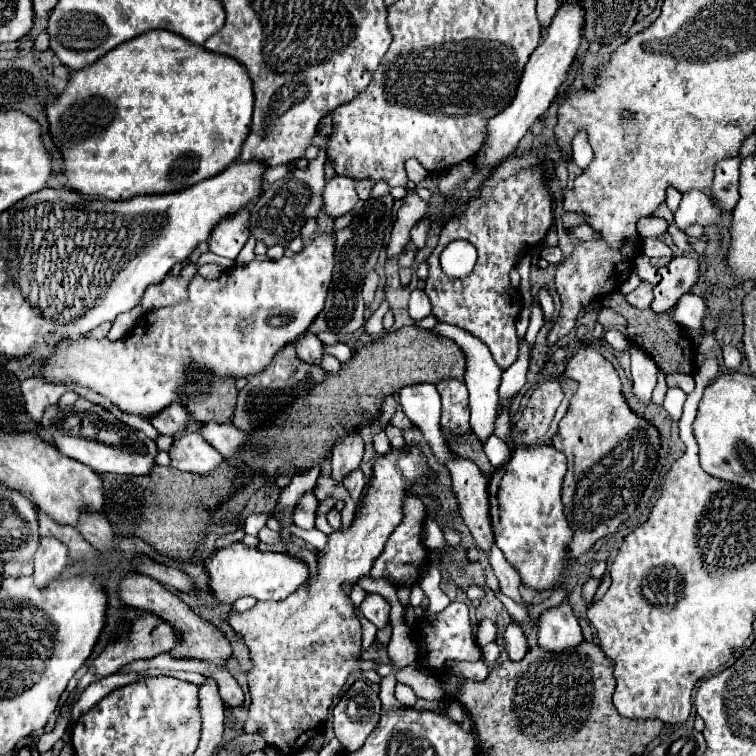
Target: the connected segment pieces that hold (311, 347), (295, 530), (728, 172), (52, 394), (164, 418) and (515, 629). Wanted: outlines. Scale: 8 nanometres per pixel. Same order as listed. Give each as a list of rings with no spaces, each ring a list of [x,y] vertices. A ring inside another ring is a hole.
[[[305,336],[297,342],[297,354],[307,364],[319,364],[325,356],[325,344],[317,336]]]
[[[293,524],[290,527],[290,531],[292,532],[293,535],[302,538],[308,544],[310,544],[314,548],[317,548],[318,550],[322,550],[327,546],[328,543],[327,535],[325,535],[323,532],[319,531],[316,528],[304,530]]]
[[[741,156],[721,160],[715,166],[713,200],[717,206],[723,206],[723,212],[733,210],[739,200],[739,166],[741,166]]]
[[[29,378],[29,380],[23,380],[21,382],[21,394],[23,394],[23,402],[25,402],[25,410],[27,414],[37,422],[41,424],[41,418],[43,418],[43,412],[57,404],[57,400],[65,394],[67,388],[63,386],[57,386],[57,384],[47,384],[47,382],[41,382],[37,378]]]
[[[173,402],[163,412],[153,416],[151,424],[159,430],[159,434],[179,436],[189,428],[189,412],[179,402]]]
[[[509,624],[505,634],[503,634],[503,642],[505,642],[505,650],[509,654],[511,660],[521,660],[525,656],[527,648],[527,638],[521,630],[519,624]]]

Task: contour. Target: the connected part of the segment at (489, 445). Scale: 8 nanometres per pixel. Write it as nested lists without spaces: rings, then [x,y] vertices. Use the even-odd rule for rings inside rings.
[[[491,434],[485,442],[483,442],[483,452],[487,454],[489,462],[499,466],[499,464],[505,464],[507,462],[507,456],[511,456],[511,450],[509,446],[495,434]]]

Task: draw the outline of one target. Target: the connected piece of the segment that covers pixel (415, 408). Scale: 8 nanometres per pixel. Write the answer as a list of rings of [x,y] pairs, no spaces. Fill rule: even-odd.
[[[415,384],[399,390],[399,404],[411,422],[417,424],[423,438],[431,446],[439,466],[447,466],[455,458],[455,452],[447,446],[439,420],[441,420],[441,396],[435,384]]]

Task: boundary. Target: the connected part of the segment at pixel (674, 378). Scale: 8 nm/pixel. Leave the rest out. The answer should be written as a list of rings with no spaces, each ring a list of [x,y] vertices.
[[[673,373],[666,376],[668,387],[679,386],[686,394],[695,388],[695,381],[691,374]]]

